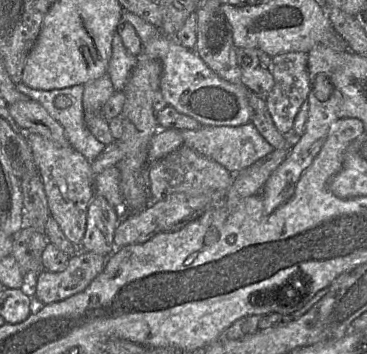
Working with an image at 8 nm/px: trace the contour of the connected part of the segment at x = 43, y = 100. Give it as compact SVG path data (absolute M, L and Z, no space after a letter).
M20 82L16 89L30 99L39 102L65 129L73 148L92 163L104 150L101 143L88 128L83 110L83 84L55 90L40 90Z

